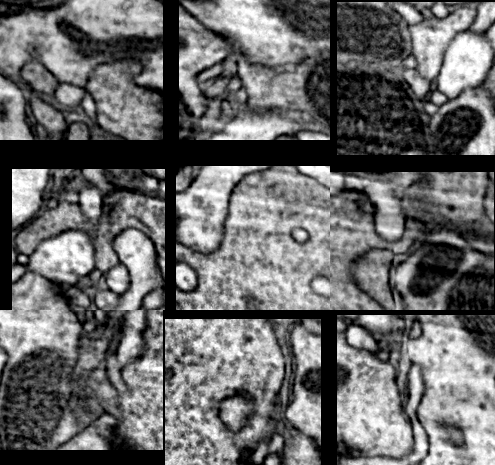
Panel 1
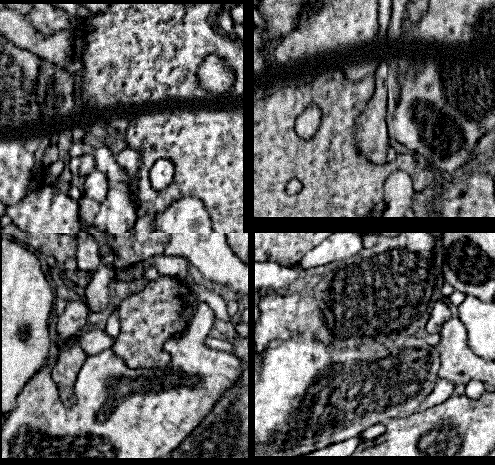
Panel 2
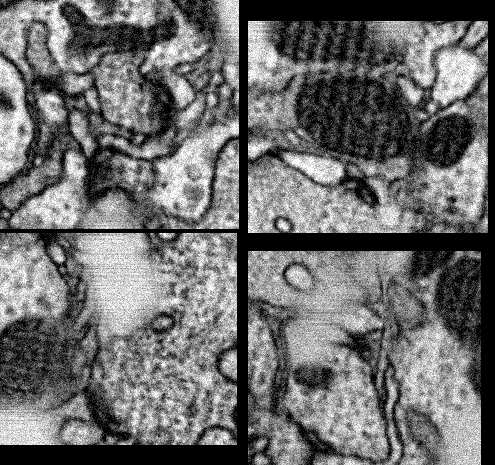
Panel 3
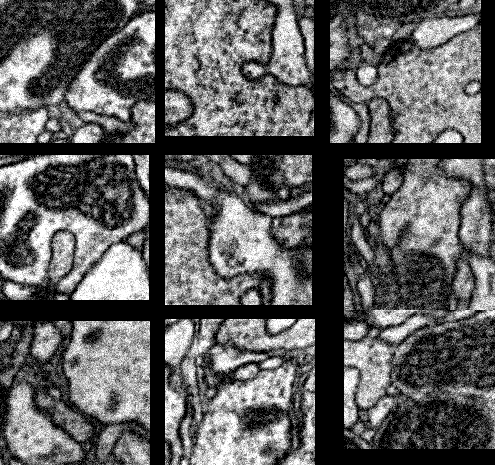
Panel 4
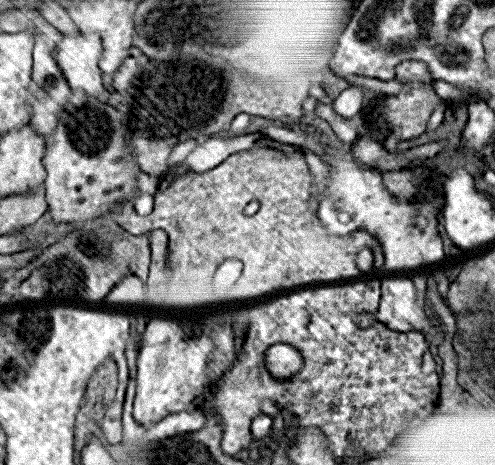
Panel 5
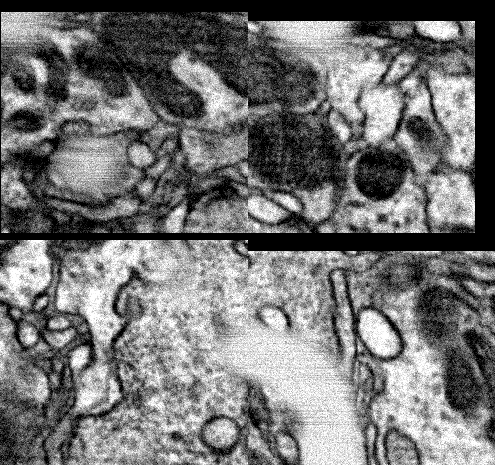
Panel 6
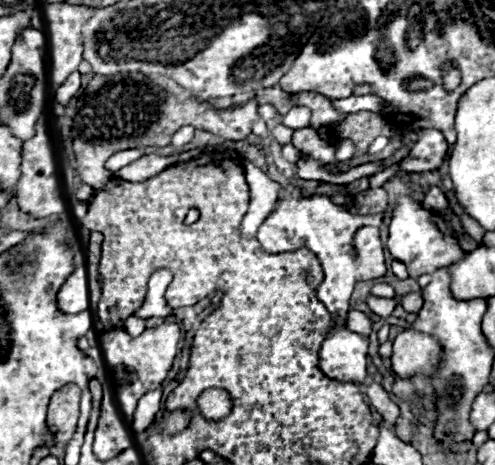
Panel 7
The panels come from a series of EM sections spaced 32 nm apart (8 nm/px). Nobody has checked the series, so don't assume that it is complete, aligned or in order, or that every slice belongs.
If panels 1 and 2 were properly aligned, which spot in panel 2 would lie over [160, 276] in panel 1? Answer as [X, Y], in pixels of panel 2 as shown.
[137, 183]

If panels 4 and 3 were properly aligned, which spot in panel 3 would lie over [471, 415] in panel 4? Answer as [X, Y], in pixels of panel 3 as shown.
[318, 93]

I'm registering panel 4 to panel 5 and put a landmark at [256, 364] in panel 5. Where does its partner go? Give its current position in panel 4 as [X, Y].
[310, 450]

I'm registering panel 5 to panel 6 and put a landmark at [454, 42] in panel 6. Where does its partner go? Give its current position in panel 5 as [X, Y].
[5, 0]

